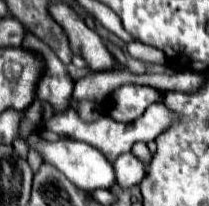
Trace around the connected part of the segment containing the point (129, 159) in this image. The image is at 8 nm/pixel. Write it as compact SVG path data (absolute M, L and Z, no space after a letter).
M125 153L121 155L115 163L115 177L117 177L117 185L121 189L131 189L135 185L141 183L141 179L145 177L145 167L143 163L133 155L133 153Z

